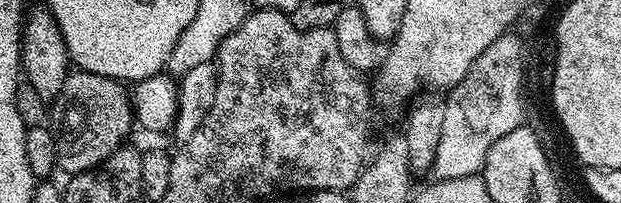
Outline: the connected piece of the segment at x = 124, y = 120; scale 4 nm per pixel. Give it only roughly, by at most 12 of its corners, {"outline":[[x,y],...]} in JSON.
{"outline":[[72,71],[49,120],[55,163],[96,168],[128,143],[132,93]]}

